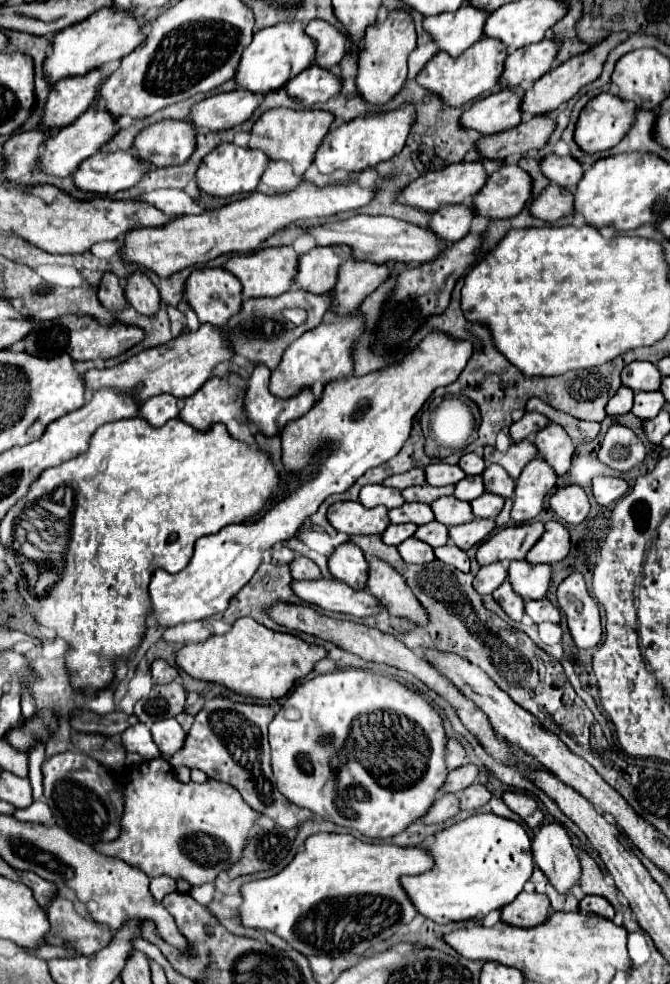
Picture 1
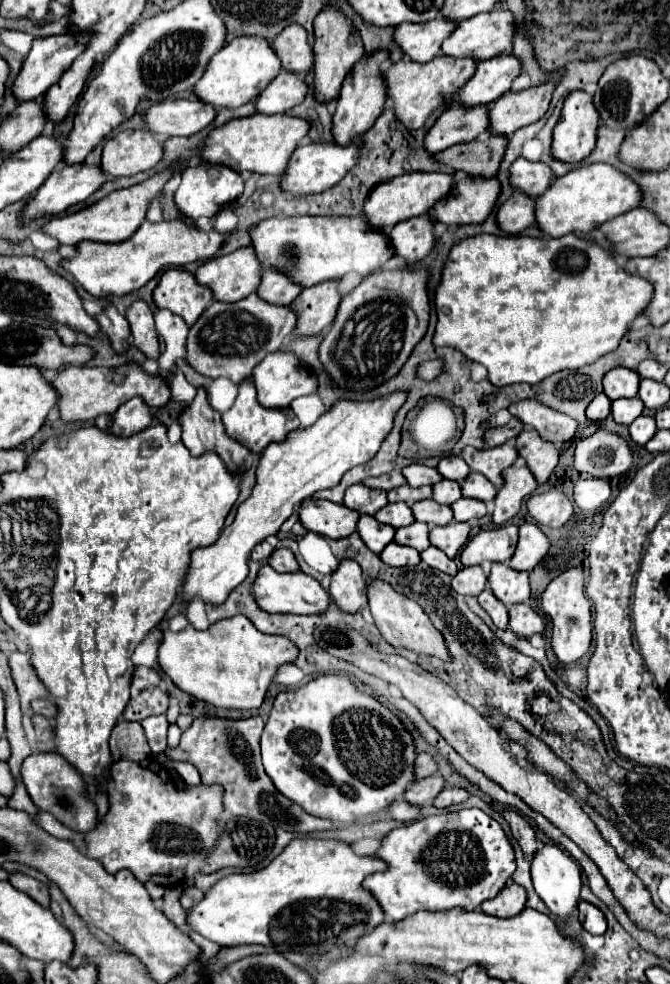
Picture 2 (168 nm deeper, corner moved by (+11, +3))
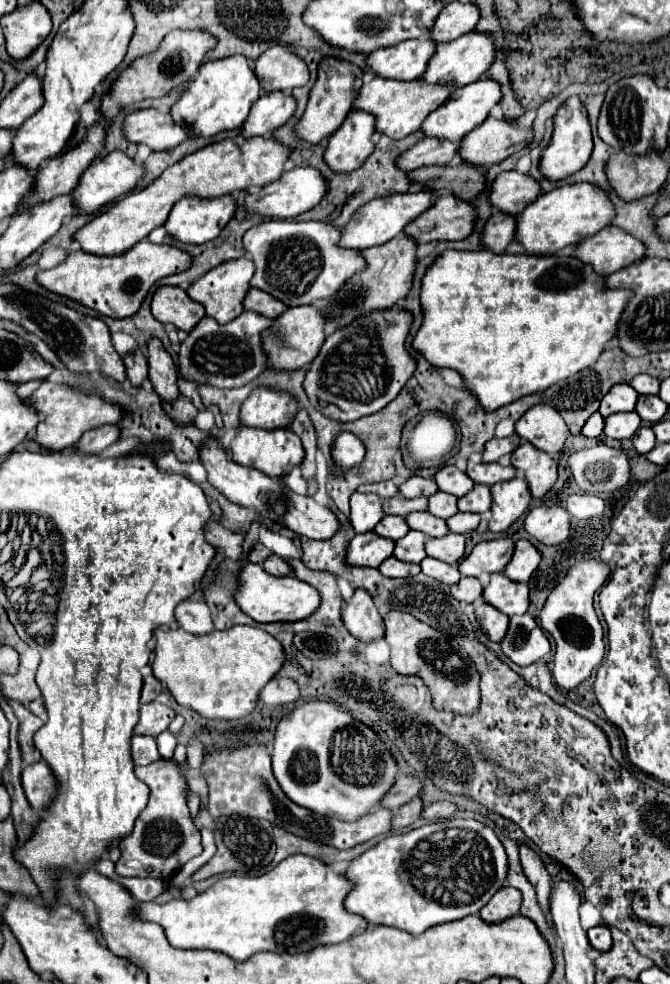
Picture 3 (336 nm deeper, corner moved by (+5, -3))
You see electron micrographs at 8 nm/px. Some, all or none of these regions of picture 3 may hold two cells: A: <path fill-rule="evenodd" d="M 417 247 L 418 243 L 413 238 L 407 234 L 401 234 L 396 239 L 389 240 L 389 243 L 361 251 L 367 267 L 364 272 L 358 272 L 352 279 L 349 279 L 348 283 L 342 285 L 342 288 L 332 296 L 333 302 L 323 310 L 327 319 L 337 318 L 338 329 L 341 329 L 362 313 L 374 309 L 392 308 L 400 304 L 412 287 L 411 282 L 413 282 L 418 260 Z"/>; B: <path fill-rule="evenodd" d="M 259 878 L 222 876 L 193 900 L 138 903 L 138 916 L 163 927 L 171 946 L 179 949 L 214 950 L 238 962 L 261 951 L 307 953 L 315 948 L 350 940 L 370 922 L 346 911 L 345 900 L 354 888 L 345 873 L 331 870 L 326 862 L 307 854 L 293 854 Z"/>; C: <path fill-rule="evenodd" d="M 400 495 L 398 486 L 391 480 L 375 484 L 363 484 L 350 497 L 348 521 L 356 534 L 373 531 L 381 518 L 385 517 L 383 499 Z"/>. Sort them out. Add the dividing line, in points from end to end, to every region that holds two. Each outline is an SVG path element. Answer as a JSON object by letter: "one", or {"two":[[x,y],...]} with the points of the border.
{"A":"one","B":"one","C":{"two":[[356,492],[376,493],[382,499]]}}

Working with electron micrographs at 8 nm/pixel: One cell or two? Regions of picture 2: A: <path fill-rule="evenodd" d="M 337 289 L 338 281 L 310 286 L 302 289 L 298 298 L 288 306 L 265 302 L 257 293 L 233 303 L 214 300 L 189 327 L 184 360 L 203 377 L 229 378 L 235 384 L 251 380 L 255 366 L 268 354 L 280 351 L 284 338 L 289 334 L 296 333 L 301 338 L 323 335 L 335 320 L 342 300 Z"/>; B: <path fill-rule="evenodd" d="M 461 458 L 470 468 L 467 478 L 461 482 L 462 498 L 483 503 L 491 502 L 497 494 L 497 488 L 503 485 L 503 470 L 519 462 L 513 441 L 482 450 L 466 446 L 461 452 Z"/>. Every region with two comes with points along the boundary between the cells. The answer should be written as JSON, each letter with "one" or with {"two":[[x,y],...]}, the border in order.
{"A":{"two":[[289,306],[295,314],[294,332]]},"B":{"two":[[470,471],[479,472],[497,487]]}}

